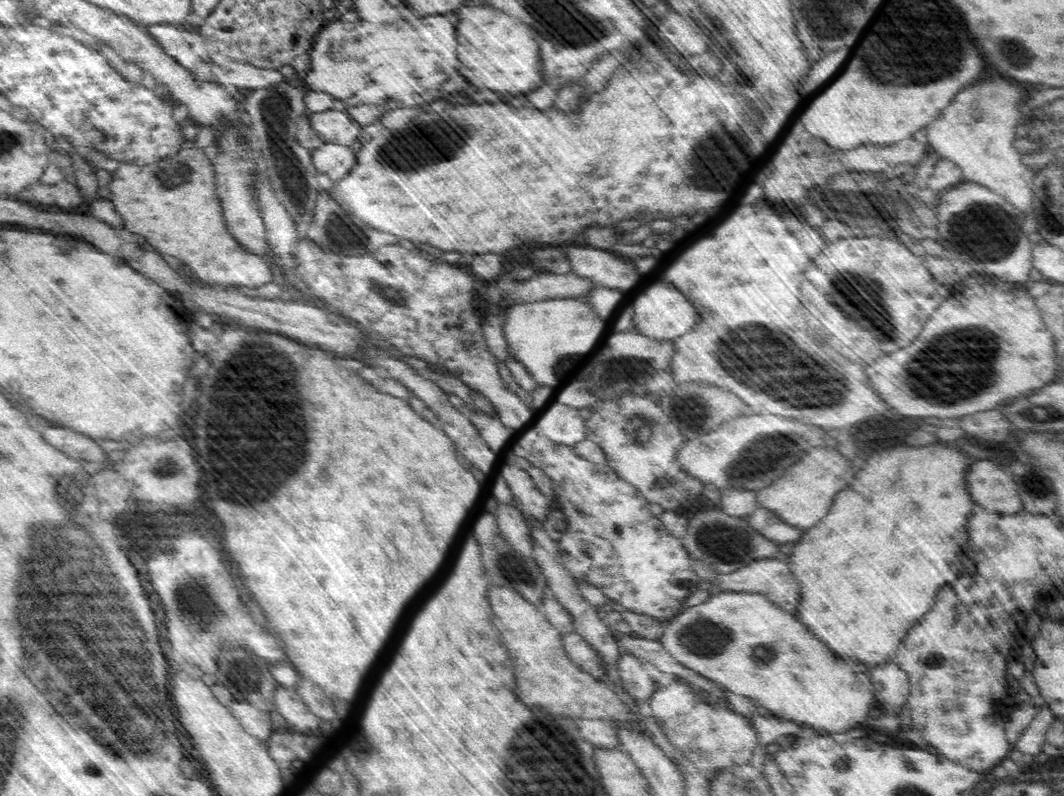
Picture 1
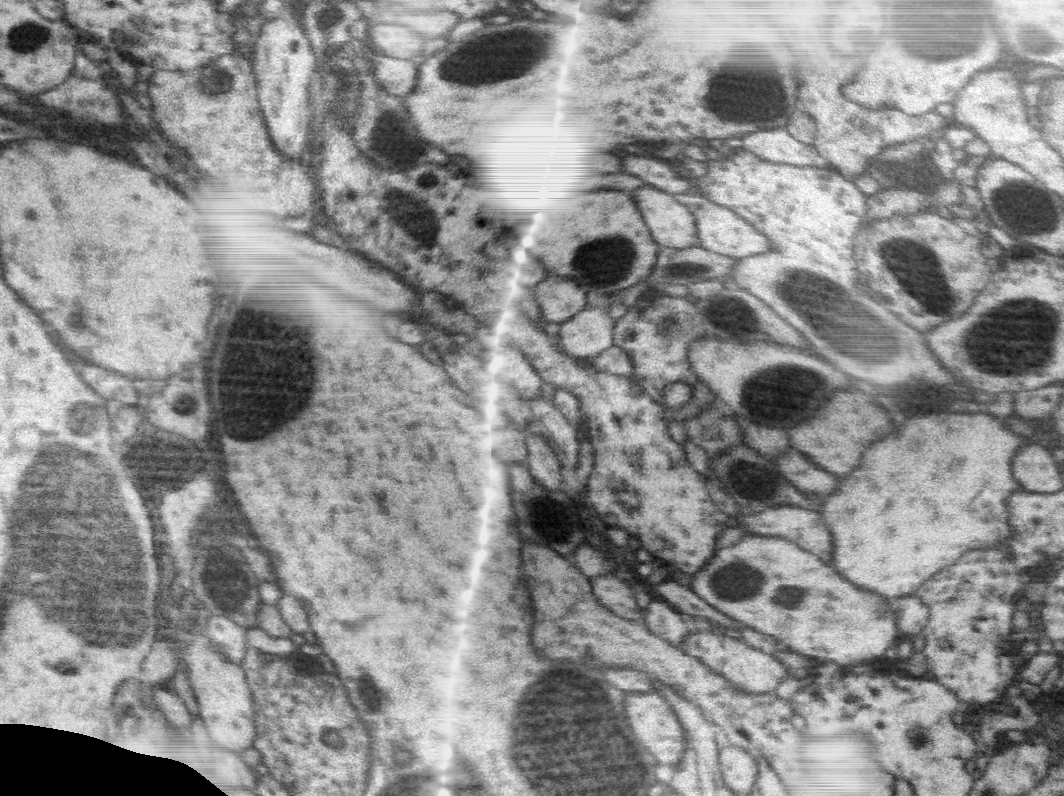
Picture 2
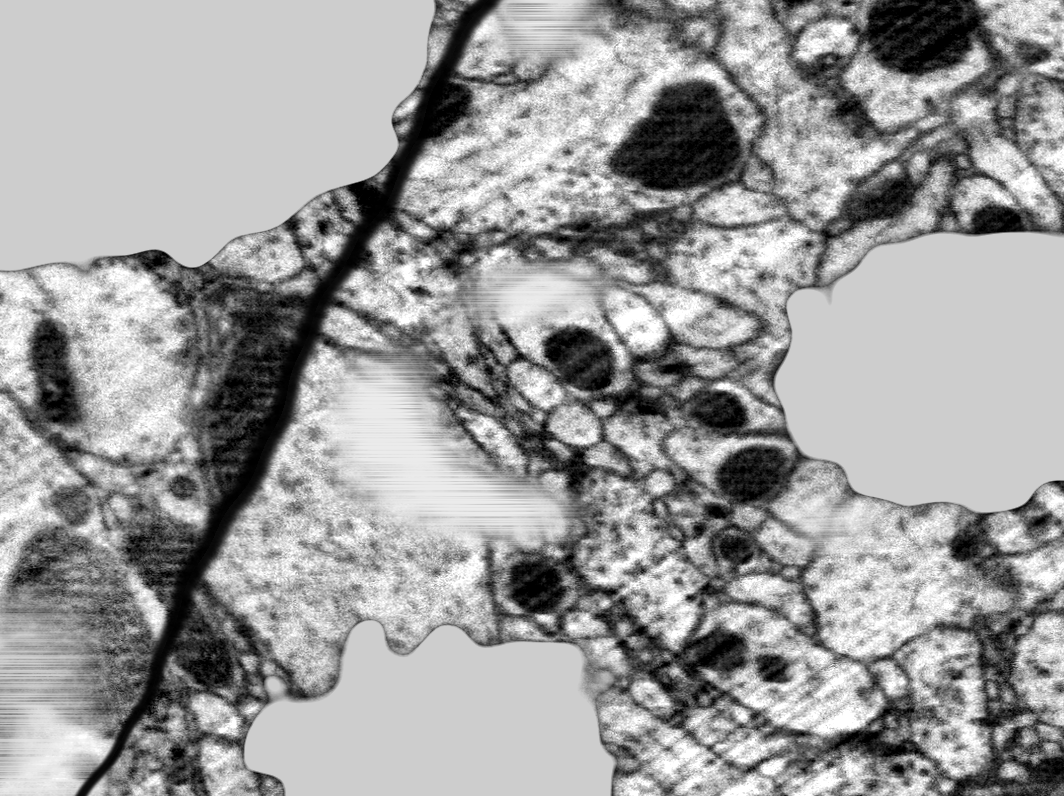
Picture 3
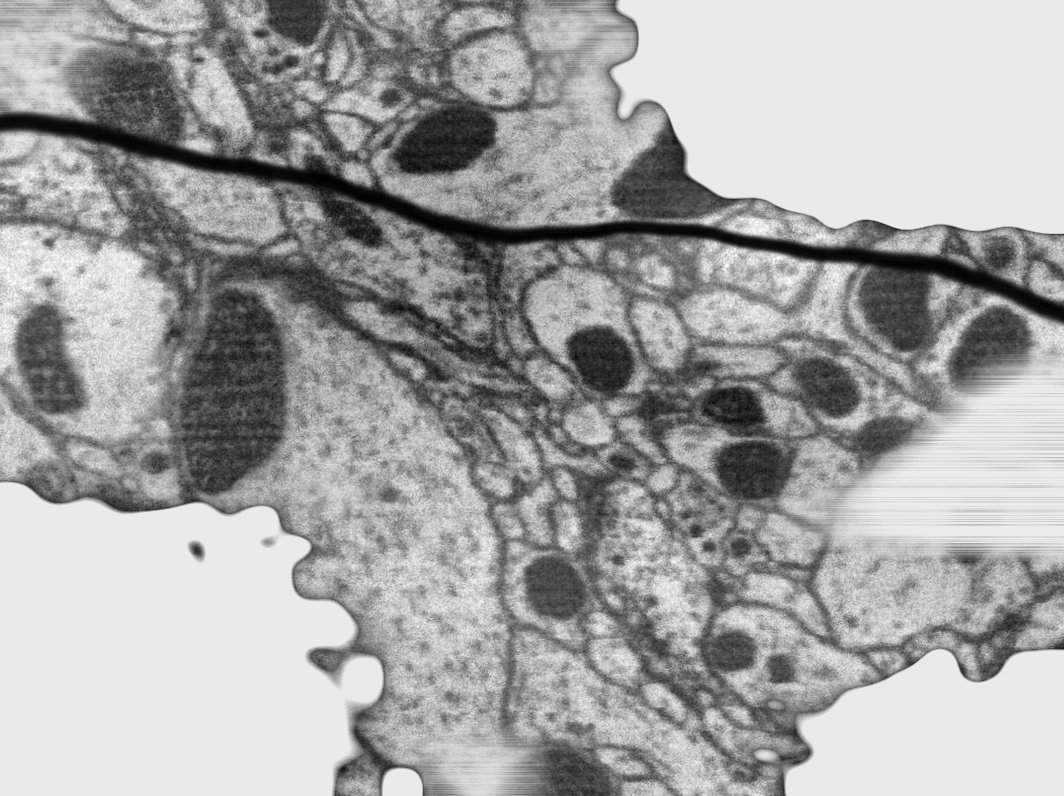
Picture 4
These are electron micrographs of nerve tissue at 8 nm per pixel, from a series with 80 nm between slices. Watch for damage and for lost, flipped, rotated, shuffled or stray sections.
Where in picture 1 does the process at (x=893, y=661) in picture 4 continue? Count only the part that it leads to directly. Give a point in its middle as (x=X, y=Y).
(x=891, y=684)

